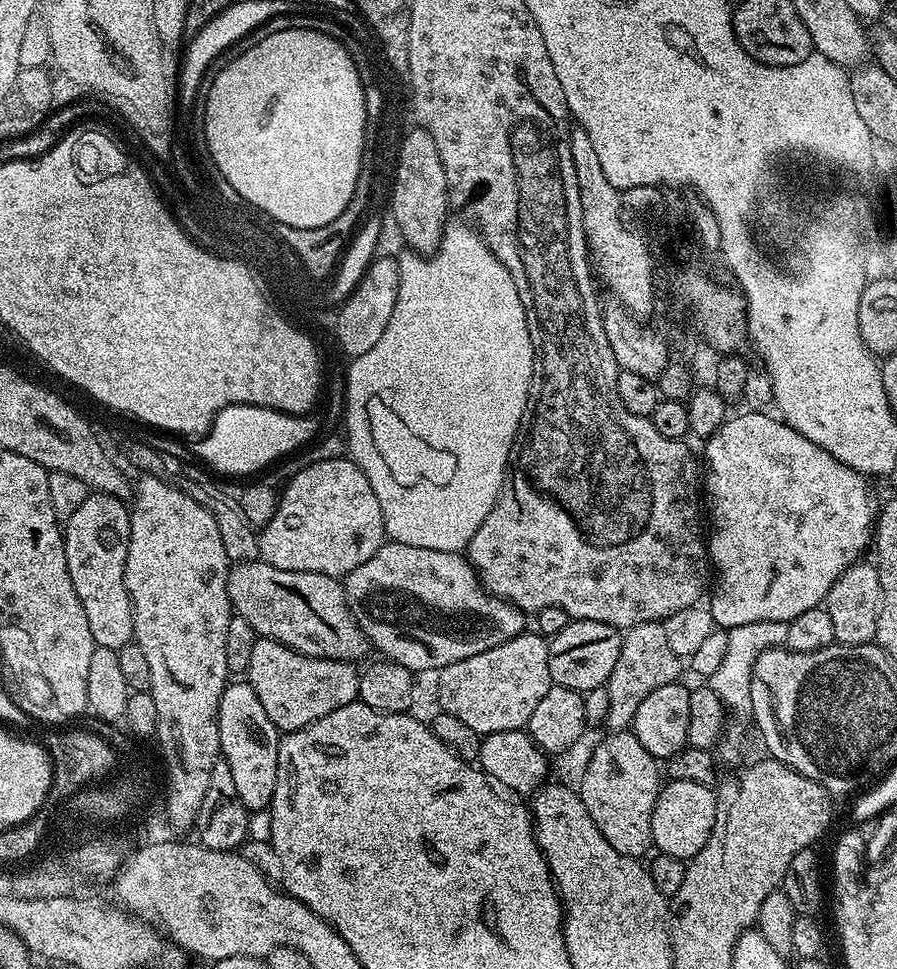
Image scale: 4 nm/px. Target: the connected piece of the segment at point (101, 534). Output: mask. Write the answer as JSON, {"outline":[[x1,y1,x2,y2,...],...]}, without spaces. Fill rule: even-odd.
{"outline":[[92,492,82,502,82,506,66,519,62,531,64,549,66,550,66,566,70,570,70,582,82,602,82,610,86,610,86,622,90,622,90,634,98,648,114,648,133,643,134,614,132,599,126,590,126,554,130,538,130,508,119,496,111,496,105,492]]}

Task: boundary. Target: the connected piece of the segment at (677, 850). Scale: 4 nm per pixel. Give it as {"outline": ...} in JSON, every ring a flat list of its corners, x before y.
{"outline":[[668,780,661,787,652,815,652,843,663,855,689,861,706,846,716,821,716,792,698,782]]}

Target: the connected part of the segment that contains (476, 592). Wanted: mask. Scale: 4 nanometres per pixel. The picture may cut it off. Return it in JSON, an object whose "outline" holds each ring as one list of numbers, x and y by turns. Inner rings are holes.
{"outline":[[385,542,369,560,358,566,358,570,343,577,342,583,348,609,364,631,369,645,375,651,377,648,383,659,406,666,412,673,441,669,462,662,462,658,474,658,474,654,502,646,502,642,510,642,526,630,525,613,506,600,489,596,476,575,476,569,459,552]]}

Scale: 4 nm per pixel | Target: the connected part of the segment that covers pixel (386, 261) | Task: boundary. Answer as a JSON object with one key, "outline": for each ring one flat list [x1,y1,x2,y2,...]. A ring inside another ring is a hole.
{"outline":[[377,255,358,281,355,290,339,305,340,313,336,316,336,340,348,358,366,354,366,350,374,350,378,338,382,338,386,325,390,322,390,314,394,314,394,302,398,302,399,281,399,259,392,257,391,260,388,256]]}

